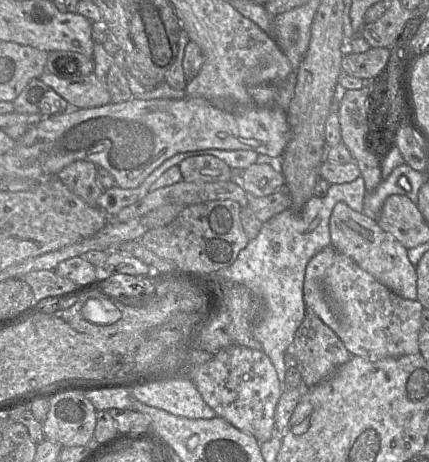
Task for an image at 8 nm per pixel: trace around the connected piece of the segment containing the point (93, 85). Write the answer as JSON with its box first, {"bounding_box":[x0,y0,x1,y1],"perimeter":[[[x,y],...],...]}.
{"bounding_box":[39,71,111,109],"perimeter":[[[44,71],[39,79],[64,98],[70,109],[100,107],[111,103],[108,90],[95,74],[63,79]]]}

